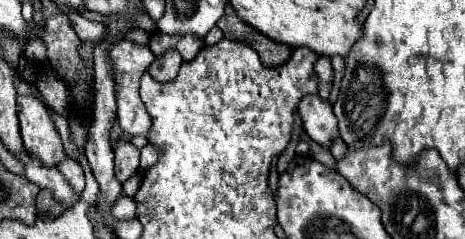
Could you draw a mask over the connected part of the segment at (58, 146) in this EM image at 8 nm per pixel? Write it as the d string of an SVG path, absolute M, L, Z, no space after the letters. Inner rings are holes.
M17 96L21 137L27 152L41 158L45 166L55 166L67 158L63 142L53 124L49 108L37 96Z

